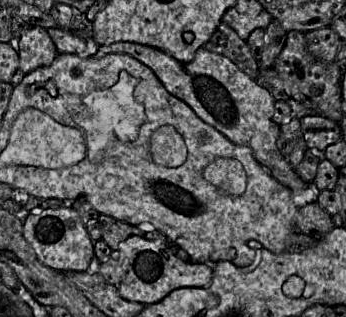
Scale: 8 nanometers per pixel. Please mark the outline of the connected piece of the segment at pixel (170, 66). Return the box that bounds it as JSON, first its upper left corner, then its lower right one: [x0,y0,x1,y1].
[84,42,308,190]

